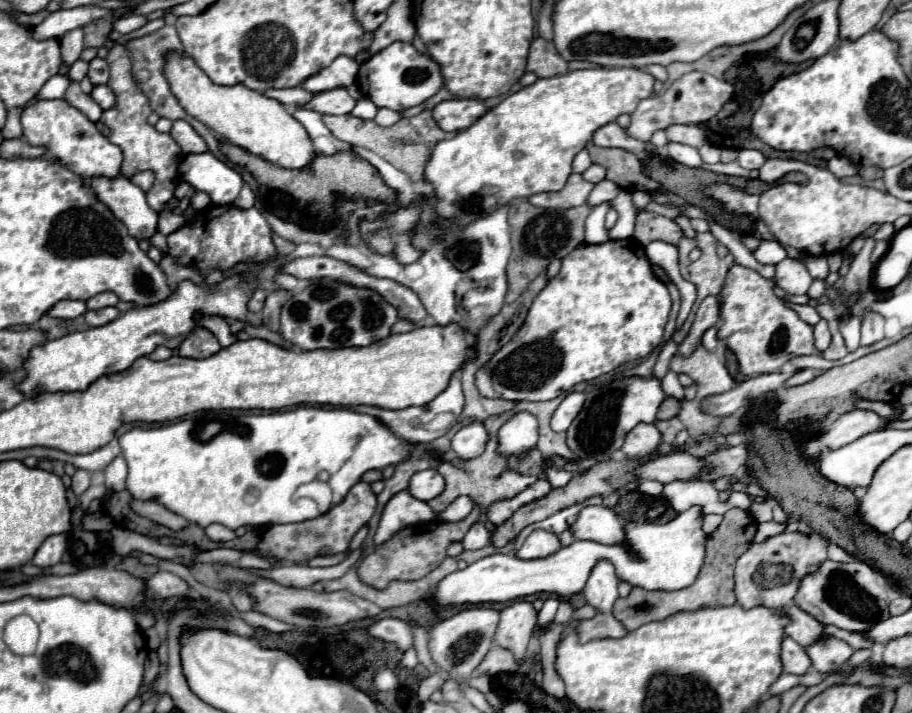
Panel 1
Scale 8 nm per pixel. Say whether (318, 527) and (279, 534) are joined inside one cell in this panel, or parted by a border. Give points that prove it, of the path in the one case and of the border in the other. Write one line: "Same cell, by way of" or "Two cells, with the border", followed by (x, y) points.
Same cell, by way of (298, 529)

